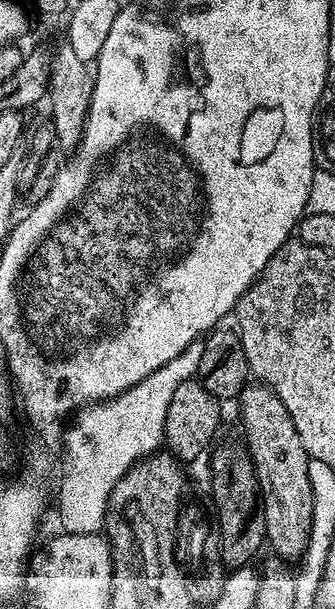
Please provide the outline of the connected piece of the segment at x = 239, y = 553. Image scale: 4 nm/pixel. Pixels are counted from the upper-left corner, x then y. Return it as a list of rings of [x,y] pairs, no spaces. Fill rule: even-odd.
[[[217,443],[211,449],[210,457],[212,456],[212,500],[211,503],[216,509],[216,518],[220,521],[220,559],[224,561],[229,569],[235,570],[253,563],[252,555],[259,550],[260,547],[265,547],[266,544],[266,518],[264,517],[264,505],[260,495],[260,479],[256,477],[256,470],[252,467],[252,457],[248,455],[248,449],[243,443],[240,444],[220,444]]]

